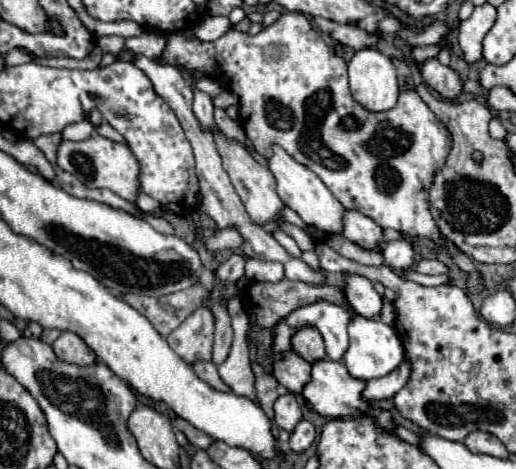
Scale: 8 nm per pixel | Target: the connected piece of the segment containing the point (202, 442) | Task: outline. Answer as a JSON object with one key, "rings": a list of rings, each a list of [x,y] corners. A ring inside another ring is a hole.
{"rings":[[[182,418],[174,420],[174,422],[172,422],[172,426],[174,426],[174,428],[178,428],[178,430],[182,430],[182,432],[186,434],[186,438],[190,440],[190,444],[194,444],[196,448],[208,450],[208,448],[210,448],[210,444],[214,442],[214,438],[212,438],[212,436],[208,436],[208,434],[204,434],[204,432],[200,432],[200,430],[196,430],[192,424],[188,424],[188,422],[186,422],[186,420],[182,420]]]}

